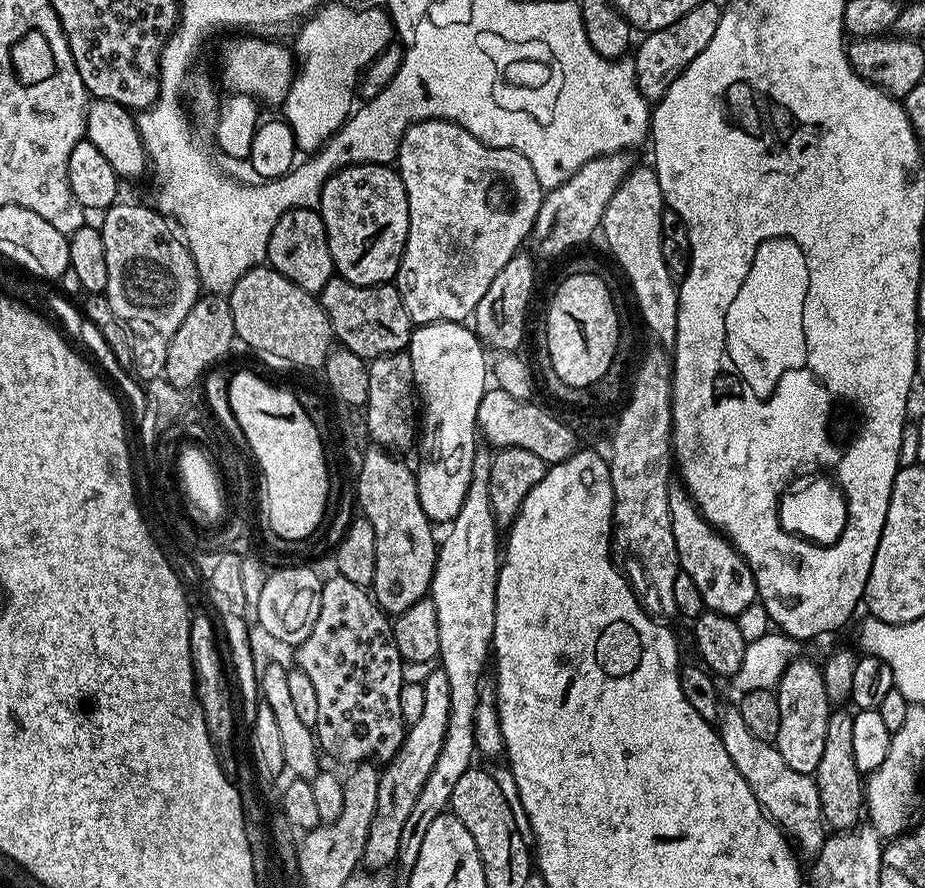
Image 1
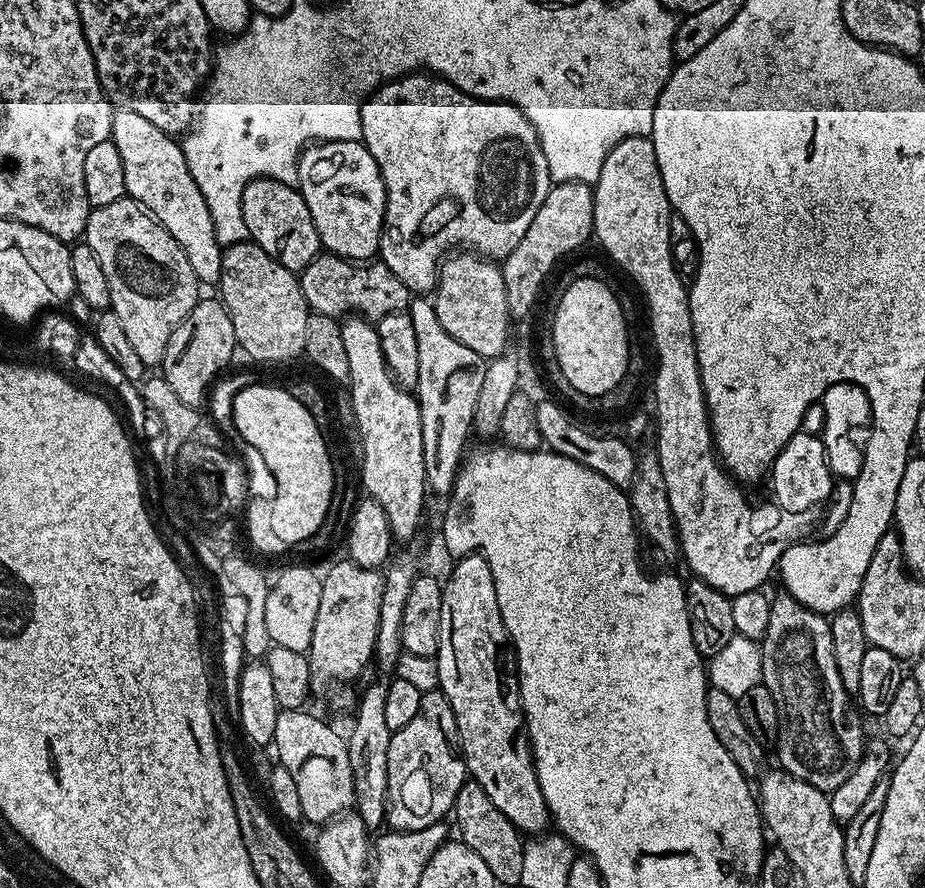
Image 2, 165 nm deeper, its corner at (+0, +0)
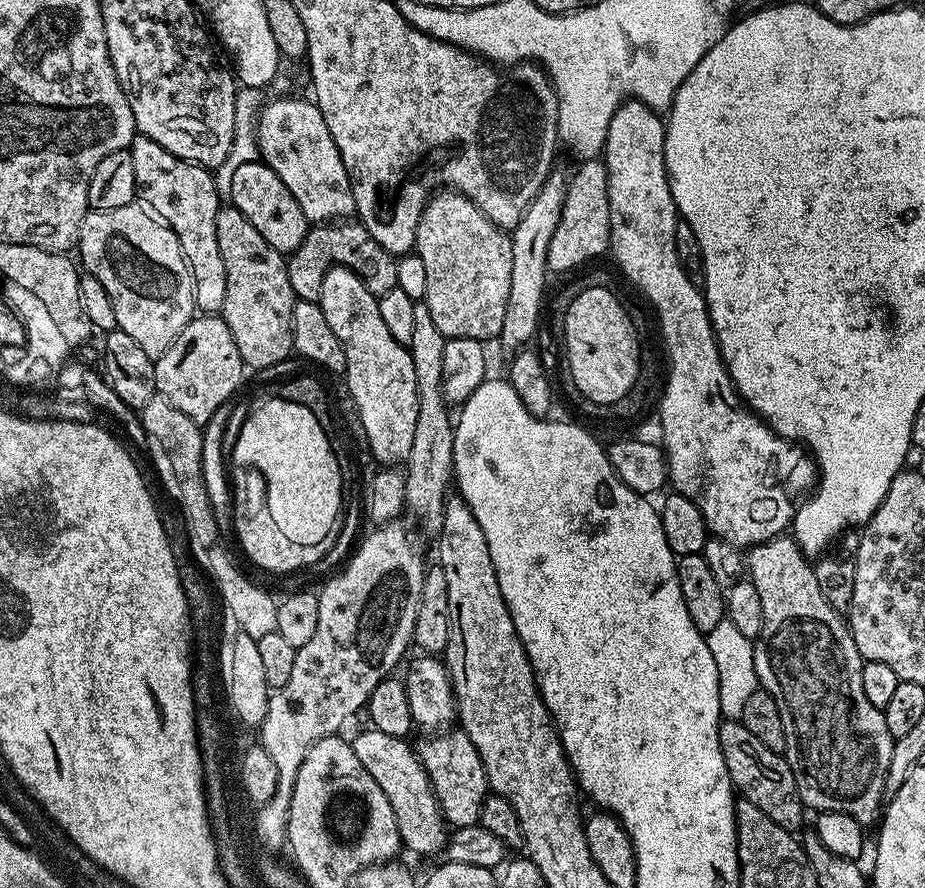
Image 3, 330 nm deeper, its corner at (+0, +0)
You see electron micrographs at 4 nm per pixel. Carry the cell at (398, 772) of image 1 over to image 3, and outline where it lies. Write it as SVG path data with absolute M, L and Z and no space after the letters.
M452 731L429 735L432 736L429 740L418 744L418 755L440 804L440 813L453 829L458 829L480 823L482 802L490 795L490 789L488 775L482 766L482 758L478 758L474 742L470 742L464 731Z

